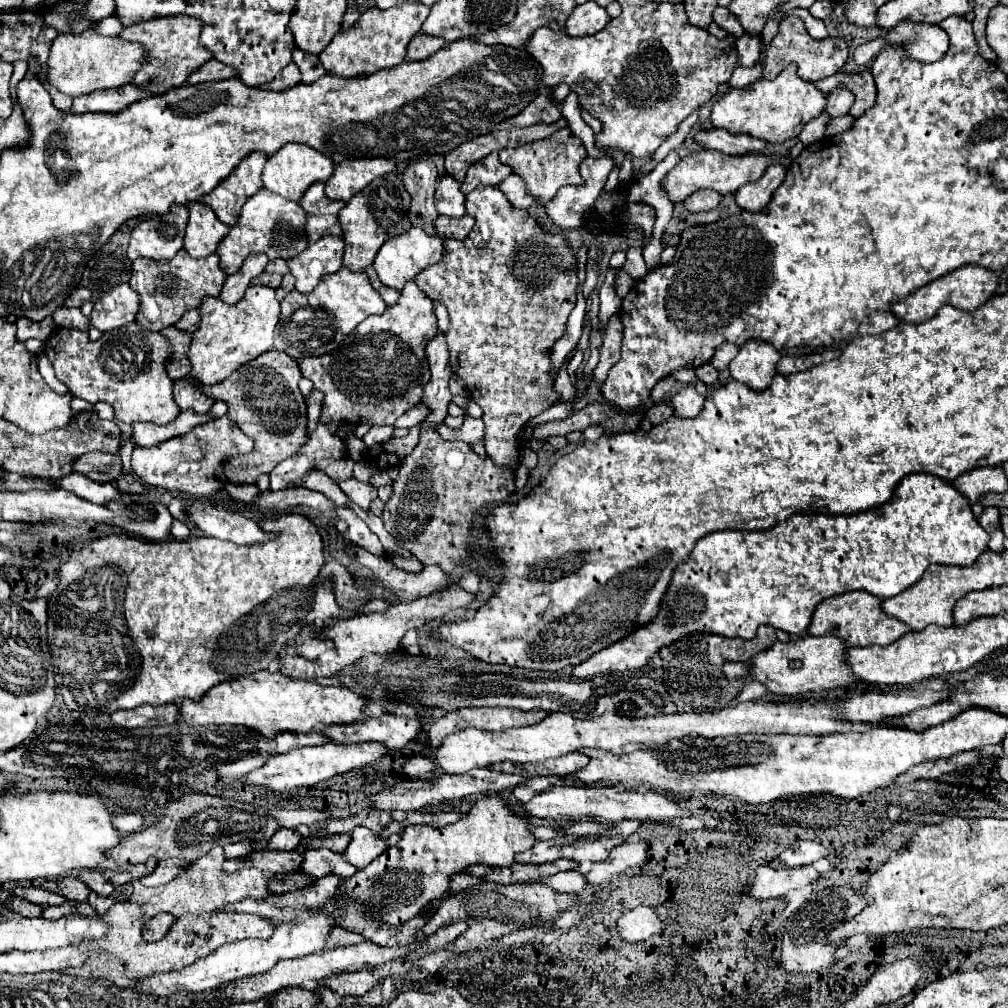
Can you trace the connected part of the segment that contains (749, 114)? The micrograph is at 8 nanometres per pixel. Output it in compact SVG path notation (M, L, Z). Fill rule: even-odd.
M790 64L774 82L764 78L762 82L754 84L754 88L746 88L746 92L726 92L712 106L712 126L734 134L750 134L770 144L786 142L798 136L810 120L818 118L826 110L826 94L820 92L812 82L802 80L796 70L796 64Z

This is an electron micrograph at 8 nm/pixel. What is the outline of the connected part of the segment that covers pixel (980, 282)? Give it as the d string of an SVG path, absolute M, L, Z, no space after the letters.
M962 266L962 268L948 272L946 276L914 290L908 298L904 298L902 302L896 302L892 306L892 312L898 318L902 318L904 322L926 322L944 304L950 304L950 306L966 310L966 312L974 312L976 308L980 308L986 300L990 300L996 294L996 288L998 288L998 276L992 270L986 270L982 266Z

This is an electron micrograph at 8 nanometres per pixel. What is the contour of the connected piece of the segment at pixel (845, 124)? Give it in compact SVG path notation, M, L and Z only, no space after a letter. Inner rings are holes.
M850 114L838 116L838 118L830 118L830 120L828 120L828 126L826 126L826 134L828 134L828 136L842 134L842 132L846 132L846 130L852 126L852 122L854 122L854 118L852 118Z

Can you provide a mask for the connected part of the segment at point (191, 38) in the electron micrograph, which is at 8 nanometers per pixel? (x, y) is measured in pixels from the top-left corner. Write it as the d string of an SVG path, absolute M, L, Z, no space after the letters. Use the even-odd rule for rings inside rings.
M186 14L162 16L158 20L146 20L122 30L120 38L140 42L146 46L148 52L148 64L144 64L138 76L134 76L134 84L142 88L154 88L154 92L158 94L182 86L192 72L196 72L202 64L214 58L214 54L200 44L200 32L202 32L202 20Z

